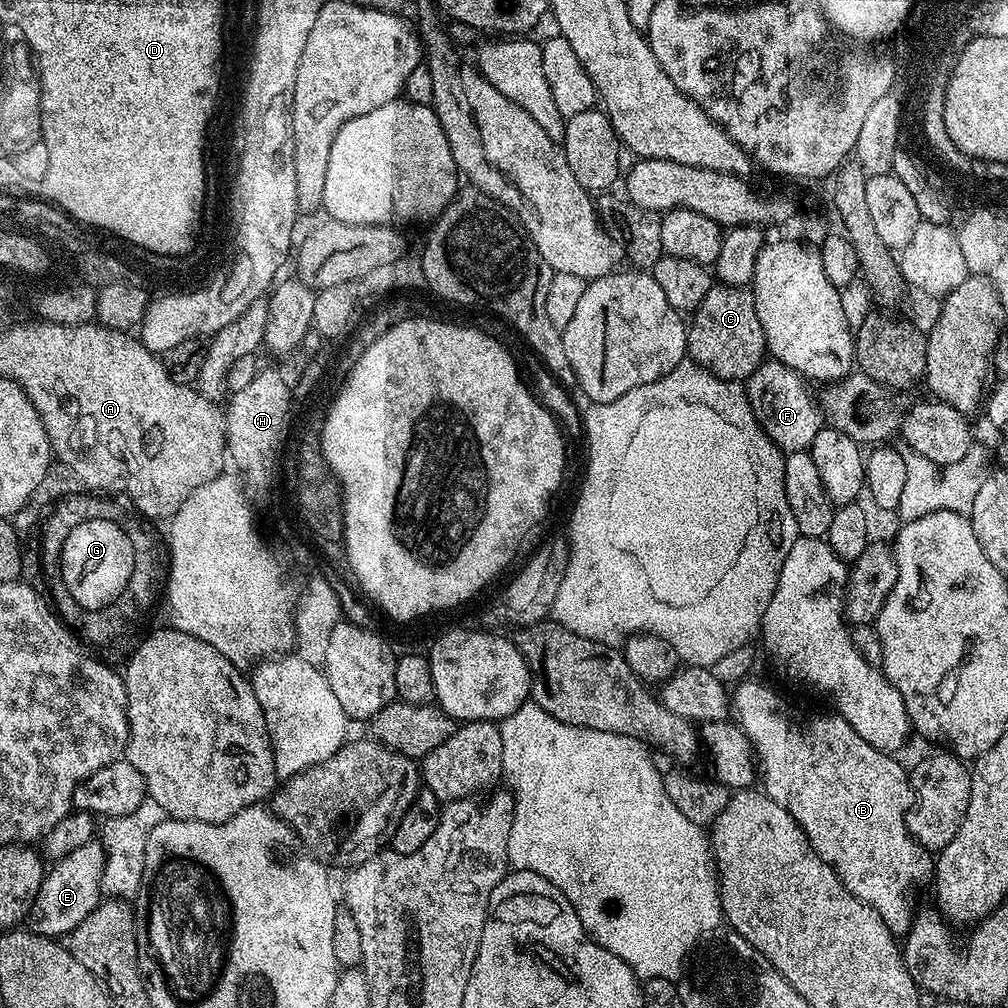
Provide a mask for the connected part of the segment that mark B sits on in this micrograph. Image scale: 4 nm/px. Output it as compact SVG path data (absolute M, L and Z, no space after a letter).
M745 678L737 683L734 691L731 693L730 700L734 705L735 723L741 731L745 732L749 740L752 741L754 756L758 761L758 772L762 777L762 790L771 800L778 802L778 806L785 808L794 818L794 822L798 822L798 826L806 834L806 838L810 842L812 849L820 855L822 862L826 862L832 867L834 874L838 874L842 886L846 886L846 890L850 890L850 894L854 894L861 902L869 904L874 910L878 910L882 922L886 922L886 926L893 934L907 933L908 928L912 925L912 918L914 915L914 907L912 908L912 891L915 890L916 884L922 883L927 876L929 879L934 872L933 853L929 851L929 849L923 848L923 846L908 833L908 812L912 808L912 801L914 799L909 769L907 767L903 768L903 766L895 760L897 759L895 755L880 752L878 749L875 749L874 746L870 746L870 743L860 738L853 726L850 726L850 723L846 722L842 716L837 714L830 714L830 716L807 716L806 713L799 712L796 708L791 708L770 685L763 684L760 680L752 679L753 678Z

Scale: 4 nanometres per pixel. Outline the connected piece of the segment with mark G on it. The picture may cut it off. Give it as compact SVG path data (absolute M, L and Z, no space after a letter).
M94 520L76 526L66 538L58 563L58 576L78 606L96 611L113 604L123 594L133 568L134 546L130 546L130 538L126 538L114 522Z

